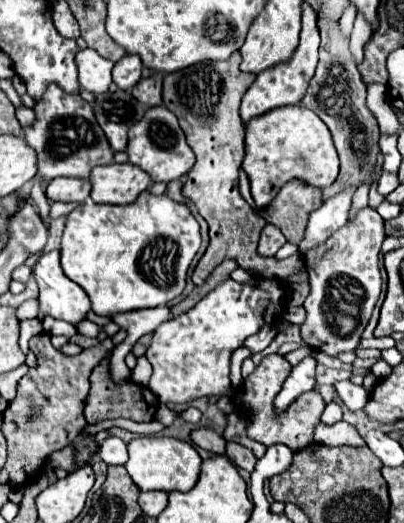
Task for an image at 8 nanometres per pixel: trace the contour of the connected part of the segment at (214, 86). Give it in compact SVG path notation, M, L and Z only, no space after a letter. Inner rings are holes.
M234 53L228 61L206 61L164 77L164 107L178 117L180 127L186 133L186 141L196 155L196 163L186 173L182 183L182 195L196 205L198 213L210 227L210 245L194 269L194 285L202 285L212 269L226 259L234 259L238 267L264 279L284 281L304 269L302 255L277 260L274 257L260 257L256 251L258 237L266 221L258 217L238 193L238 171L244 159L244 123L238 115L238 107L256 77L242 73L238 65L240 53Z

